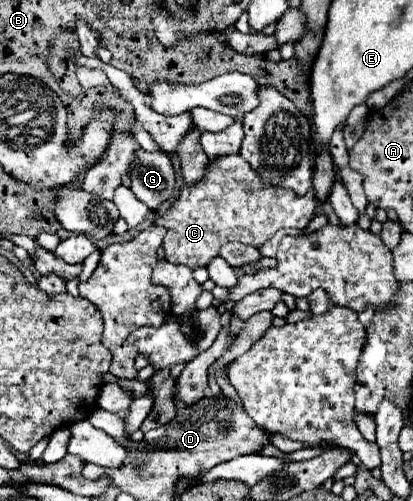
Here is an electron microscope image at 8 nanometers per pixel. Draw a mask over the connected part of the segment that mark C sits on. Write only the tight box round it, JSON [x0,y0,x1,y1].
[156,155,314,269]

